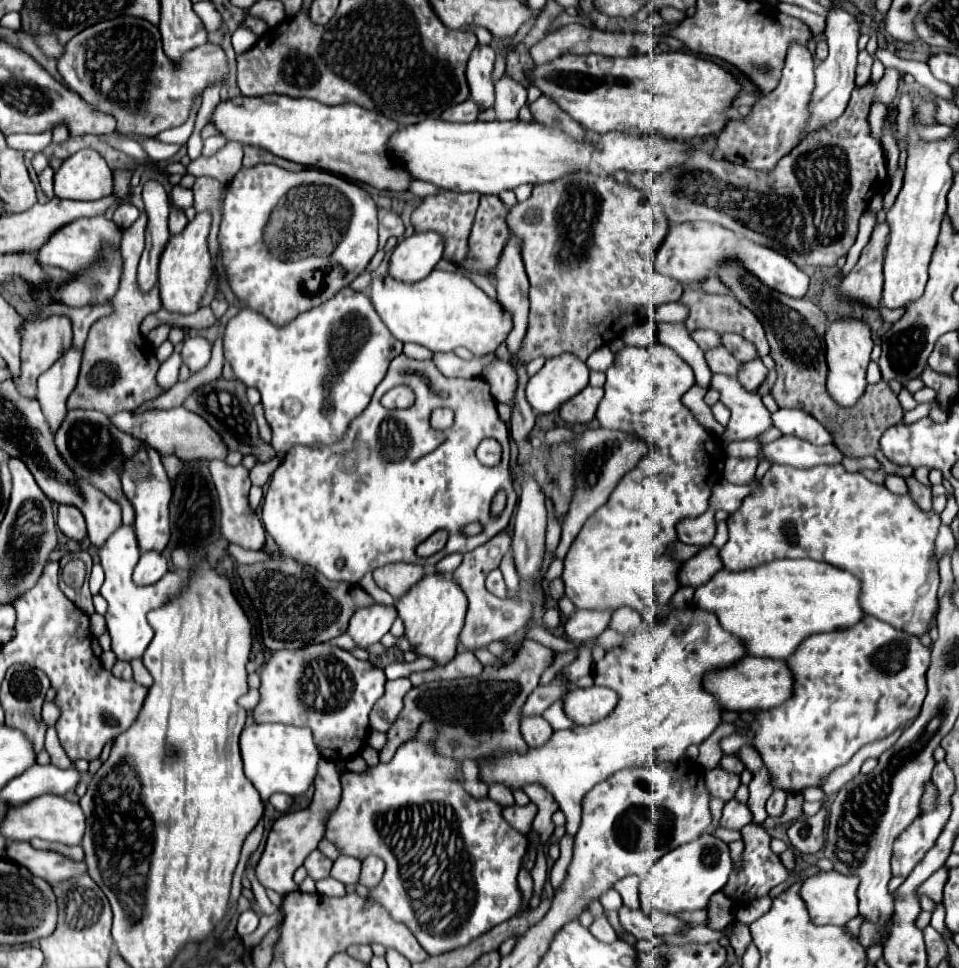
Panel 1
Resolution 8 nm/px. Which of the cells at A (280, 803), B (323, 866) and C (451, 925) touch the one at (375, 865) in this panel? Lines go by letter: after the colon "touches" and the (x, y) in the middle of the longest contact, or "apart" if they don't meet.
A: apart
B: apart
C: touches (383, 862)

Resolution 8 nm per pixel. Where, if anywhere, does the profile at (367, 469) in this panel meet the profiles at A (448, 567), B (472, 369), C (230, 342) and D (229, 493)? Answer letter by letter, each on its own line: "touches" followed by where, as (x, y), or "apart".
A: touches (445, 556)
B: touches (451, 377)
C: touches (353, 419)
D: touches (263, 526)

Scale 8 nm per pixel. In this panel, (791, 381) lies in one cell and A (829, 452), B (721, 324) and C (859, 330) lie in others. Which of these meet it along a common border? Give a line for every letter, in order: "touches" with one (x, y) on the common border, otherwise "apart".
A: touches (838, 449)
B: touches (757, 320)
C: touches (826, 375)

